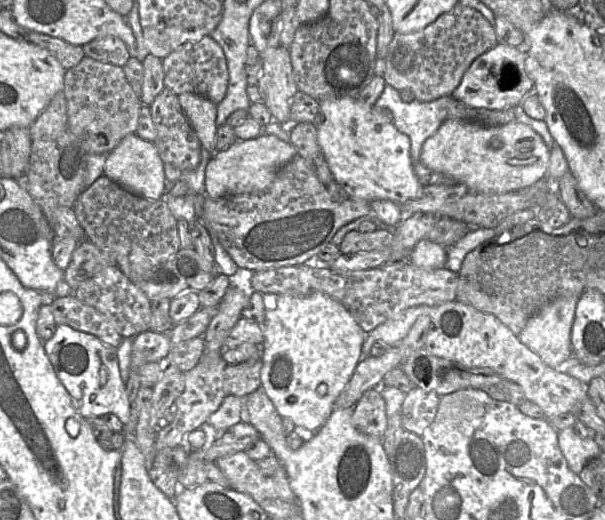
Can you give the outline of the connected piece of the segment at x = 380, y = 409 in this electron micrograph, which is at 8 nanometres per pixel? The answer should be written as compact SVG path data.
M380 388L367 391L353 407L352 423L355 428L365 434L382 439L388 422L385 401Z

